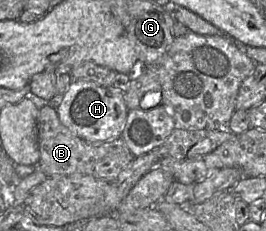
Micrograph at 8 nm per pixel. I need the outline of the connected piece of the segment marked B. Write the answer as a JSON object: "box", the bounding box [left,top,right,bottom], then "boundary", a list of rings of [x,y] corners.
{"box":[37,104,134,183],"boundary":[[[48,104],[39,110],[37,117],[37,141],[40,152],[37,168],[47,177],[57,175],[89,175],[108,183],[115,181],[134,160],[133,154],[120,137],[107,142],[87,142],[61,124],[57,109]]]}

